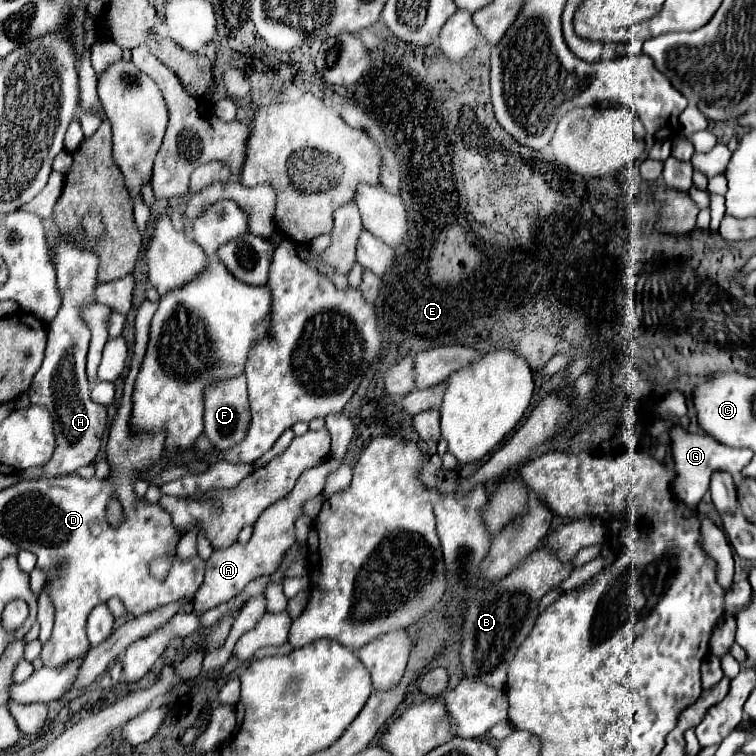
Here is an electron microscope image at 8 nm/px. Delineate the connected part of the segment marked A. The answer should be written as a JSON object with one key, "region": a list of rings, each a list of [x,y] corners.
{"region":[[[328,459],[308,471],[304,471],[300,475],[300,479],[296,481],[296,487],[294,491],[284,497],[282,501],[274,503],[272,507],[268,507],[260,519],[256,521],[254,525],[254,533],[252,533],[252,539],[248,543],[232,543],[230,547],[226,549],[214,549],[210,559],[206,561],[206,577],[204,577],[204,583],[202,587],[196,591],[196,597],[194,597],[194,611],[200,615],[208,609],[214,609],[218,607],[220,603],[226,603],[230,601],[234,595],[238,595],[252,579],[256,577],[262,577],[262,575],[270,575],[278,569],[280,561],[284,559],[286,551],[296,543],[295,537],[295,524],[296,517],[302,515],[302,503],[320,495],[322,493],[322,487],[324,487],[324,481],[326,477],[336,471],[340,467],[340,461],[338,459]]]}

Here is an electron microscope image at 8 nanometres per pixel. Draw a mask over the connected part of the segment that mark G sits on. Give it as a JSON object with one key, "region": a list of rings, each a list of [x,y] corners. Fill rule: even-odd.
{"region":[[[674,425],[668,431],[670,435],[670,447],[672,447],[672,459],[674,459],[674,493],[676,497],[686,503],[688,507],[698,507],[698,503],[702,501],[704,493],[708,491],[708,483],[710,483],[710,473],[716,469],[728,471],[734,477],[738,477],[742,473],[742,469],[750,463],[750,459],[754,457],[754,451],[750,449],[732,449],[732,447],[724,447],[720,443],[716,443],[712,437],[708,435],[696,435],[696,433],[688,433],[682,427]]]}

